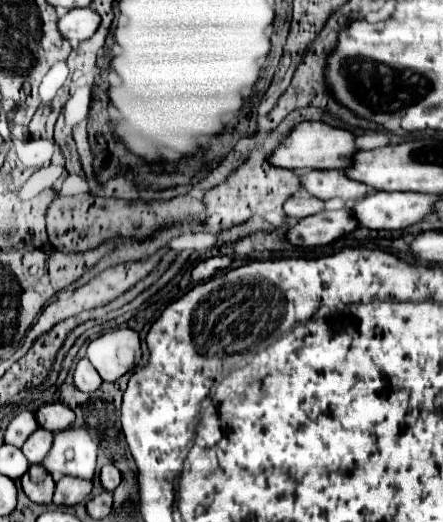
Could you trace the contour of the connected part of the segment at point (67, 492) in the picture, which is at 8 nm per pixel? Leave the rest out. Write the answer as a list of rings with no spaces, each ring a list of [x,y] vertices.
[[[64,475],[64,477],[56,483],[54,503],[56,503],[56,505],[76,505],[76,503],[80,503],[80,501],[86,501],[88,495],[90,495],[90,491],[92,491],[92,481]]]

